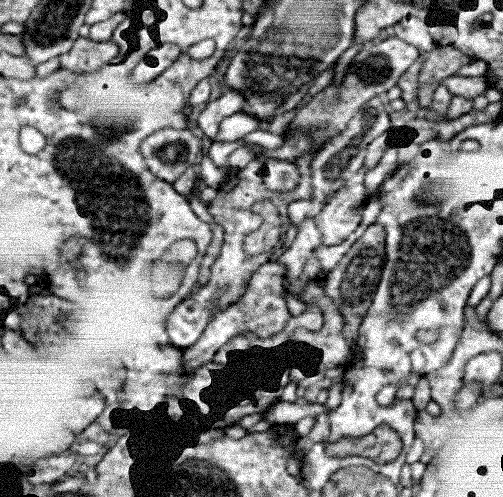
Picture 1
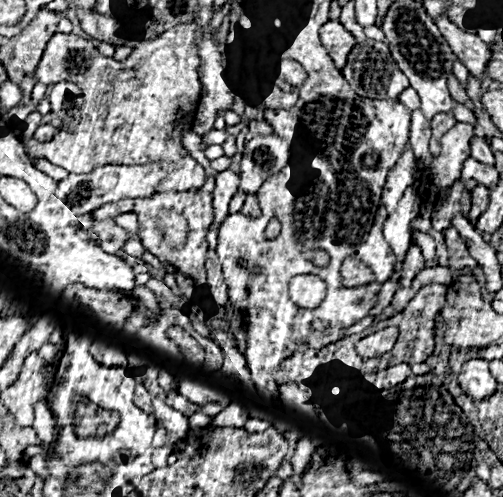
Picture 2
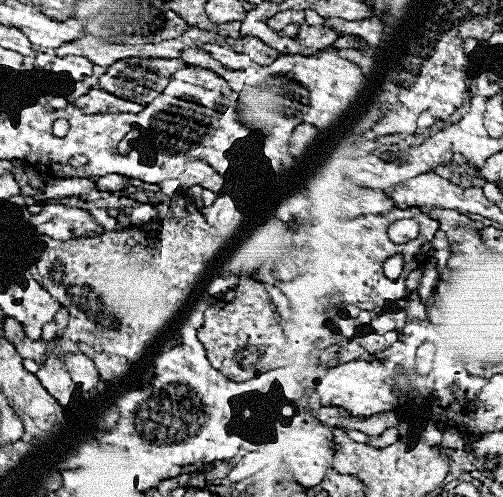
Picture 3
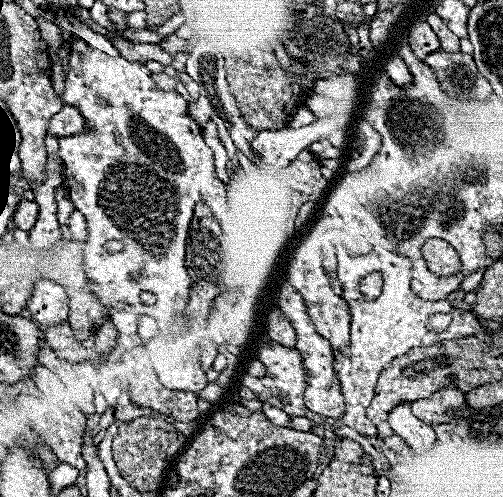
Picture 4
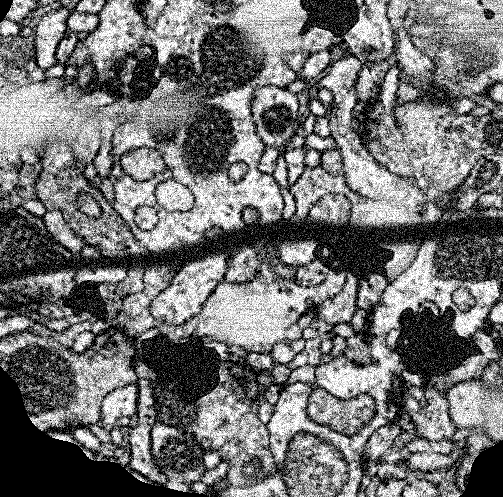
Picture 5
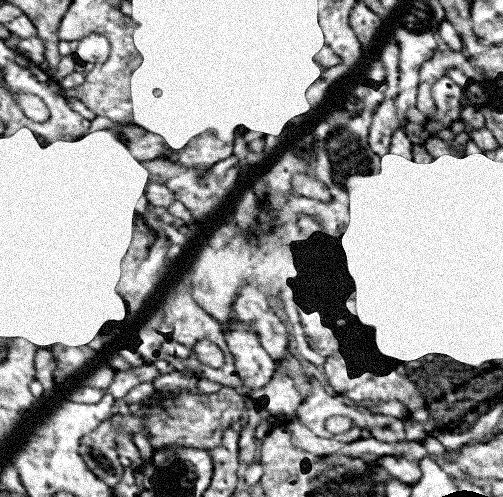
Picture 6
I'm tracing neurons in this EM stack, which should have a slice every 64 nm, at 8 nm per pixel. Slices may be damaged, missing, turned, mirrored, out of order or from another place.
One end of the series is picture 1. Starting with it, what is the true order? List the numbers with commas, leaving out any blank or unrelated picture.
1, 4, 5, 2, 6, 3

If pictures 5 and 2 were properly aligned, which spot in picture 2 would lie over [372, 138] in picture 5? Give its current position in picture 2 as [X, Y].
[163, 142]

